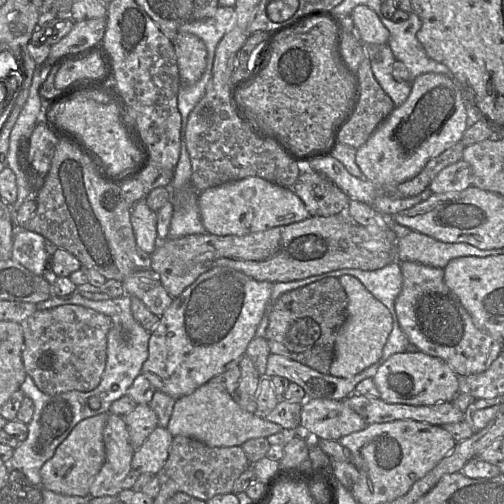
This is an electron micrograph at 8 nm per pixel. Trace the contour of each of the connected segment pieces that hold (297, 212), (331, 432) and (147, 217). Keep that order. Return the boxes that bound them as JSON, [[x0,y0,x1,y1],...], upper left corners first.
[[198,176,310,235],[299,398,366,441],[131,199,159,254]]

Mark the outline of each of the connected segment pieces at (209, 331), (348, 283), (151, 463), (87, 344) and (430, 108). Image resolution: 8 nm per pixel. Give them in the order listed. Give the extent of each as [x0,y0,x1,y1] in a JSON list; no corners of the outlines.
[[141,266,273,399],[329,275,393,378],[131,425,173,475],[20,304,111,396],[356,73,467,195]]

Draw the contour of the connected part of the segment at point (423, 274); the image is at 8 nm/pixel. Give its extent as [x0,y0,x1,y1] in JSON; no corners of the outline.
[394,261,503,376]

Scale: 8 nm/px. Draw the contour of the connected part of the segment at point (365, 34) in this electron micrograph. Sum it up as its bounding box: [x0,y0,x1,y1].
[351,5,390,44]

